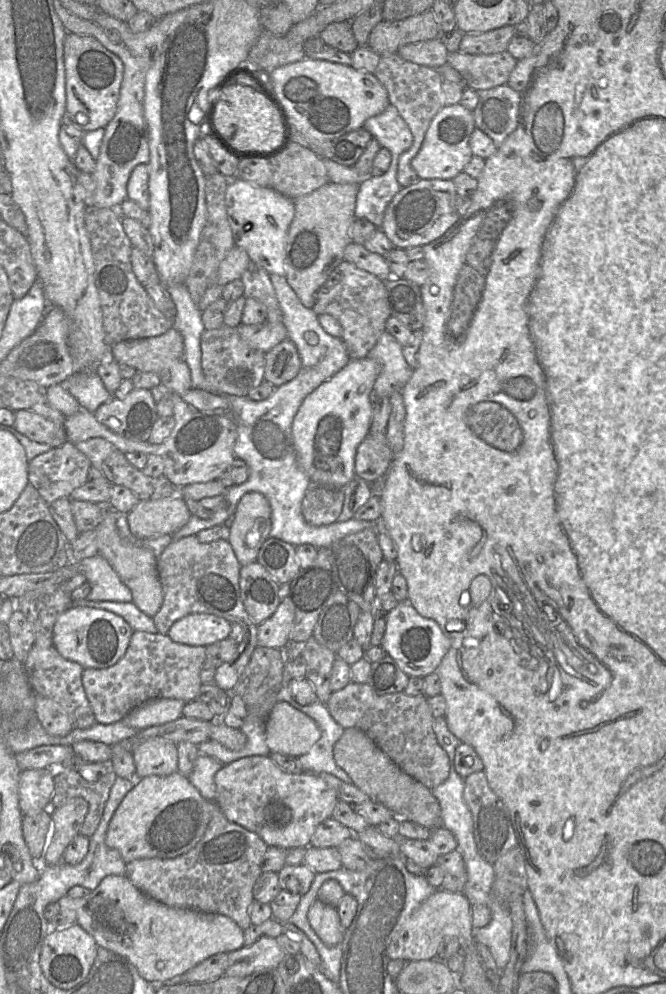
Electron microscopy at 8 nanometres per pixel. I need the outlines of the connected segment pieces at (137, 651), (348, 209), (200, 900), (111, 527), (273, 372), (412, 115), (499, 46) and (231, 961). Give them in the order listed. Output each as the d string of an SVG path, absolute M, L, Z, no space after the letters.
M134 631L124 656L108 668L86 668L82 683L99 724L121 721L136 707L154 699L169 698L185 703L196 700L202 686L201 668L206 647L174 642L167 634Z
M328 182L313 192L294 199L295 215L288 228L285 245L285 278L306 308L315 304L316 293L327 280L333 268L343 259L346 246L351 242L350 230L356 219L355 205L359 184Z
M216 804L212 818L201 840L190 851L174 858L145 858L125 865L125 876L145 895L174 907L221 914L232 919L242 931L251 925L250 905L253 902L253 886L262 874L262 862L268 845L254 832L230 822Z
M102 506L101 521L95 528L97 532L98 552L114 568L131 592L132 602L147 616L153 618L163 604L163 589L157 571L158 557L146 547L138 546L123 538L117 528L119 513L108 506Z
M286 339L265 353L265 381L279 387L297 376L301 359L295 344Z
M397 53L380 55L374 75L386 89L389 103L396 107L413 136L412 145L399 156L398 160L397 181L402 188L405 188L419 180L417 173L411 167L411 160L421 148L433 117L444 106L441 90L443 79L437 69L409 62Z
M504 26L481 33L464 33L459 52L464 54L495 54L507 51L514 37L514 26Z
M262 937L250 946L229 952L228 966L224 975L245 977L257 970L277 969L285 956L276 938Z

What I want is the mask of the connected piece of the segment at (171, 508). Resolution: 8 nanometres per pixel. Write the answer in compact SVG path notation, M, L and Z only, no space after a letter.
M178 493L168 498L138 502L127 513L127 521L134 536L149 539L172 535L189 521L191 515Z

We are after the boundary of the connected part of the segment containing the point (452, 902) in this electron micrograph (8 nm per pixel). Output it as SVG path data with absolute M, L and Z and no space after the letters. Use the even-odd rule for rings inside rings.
M439 888L411 914L390 942L387 955L390 960L402 959L407 962L436 958L438 948L446 937L457 938L462 952L468 949L477 952L468 899L462 892L449 892Z

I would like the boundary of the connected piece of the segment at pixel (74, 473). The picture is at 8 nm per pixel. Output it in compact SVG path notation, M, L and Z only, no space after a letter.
M67 441L59 447L51 448L28 462L28 483L39 492L47 504L59 498L70 498L76 488L84 485L88 478L88 471L92 466L85 454L76 445Z

